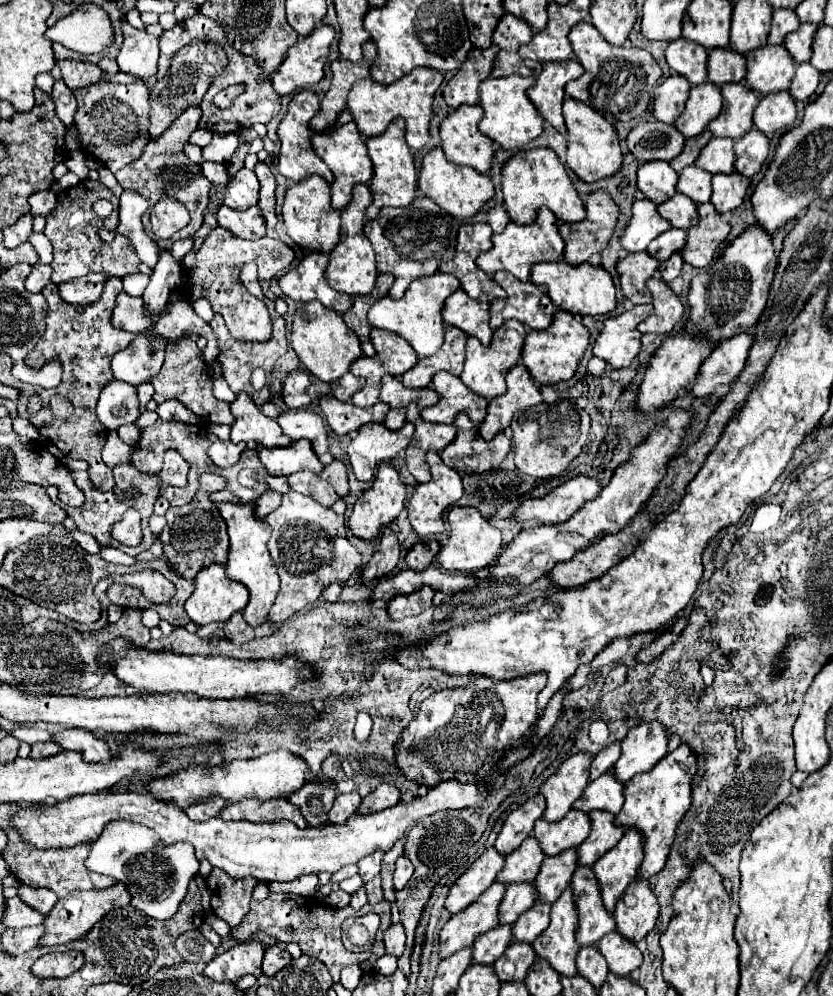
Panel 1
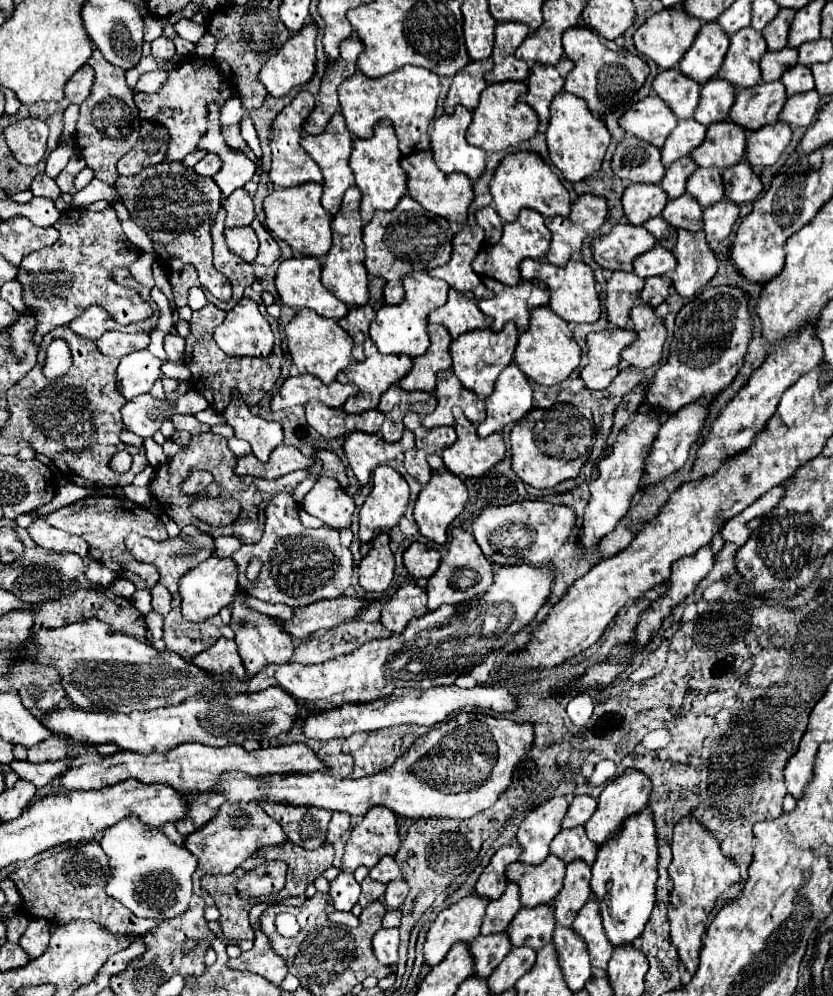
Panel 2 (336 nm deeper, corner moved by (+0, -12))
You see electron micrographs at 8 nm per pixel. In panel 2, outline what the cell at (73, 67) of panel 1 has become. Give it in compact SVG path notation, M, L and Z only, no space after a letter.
M84 64L64 86L64 92L66 92L66 98L72 102L72 104L82 104L88 94L90 94L90 88L94 84L94 70Z

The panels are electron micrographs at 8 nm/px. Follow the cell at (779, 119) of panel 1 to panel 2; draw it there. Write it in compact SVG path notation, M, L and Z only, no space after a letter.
M786 122L766 124L748 134L746 160L752 166L772 166L792 140L792 130Z

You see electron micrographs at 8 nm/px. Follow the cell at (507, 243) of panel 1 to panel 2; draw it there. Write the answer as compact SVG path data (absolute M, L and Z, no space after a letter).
M522 210L518 220L512 224L504 224L504 232L502 232L502 240L494 246L484 244L478 252L478 256L472 262L472 268L478 276L490 276L506 286L514 286L520 282L520 262L526 258L532 260L542 260L546 258L550 250L550 230L546 228L546 220L542 214L538 214L536 210Z

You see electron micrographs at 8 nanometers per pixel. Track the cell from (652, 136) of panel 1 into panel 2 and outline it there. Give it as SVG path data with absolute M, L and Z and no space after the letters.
M626 136L612 158L612 170L622 180L658 184L664 178L660 150L636 136Z

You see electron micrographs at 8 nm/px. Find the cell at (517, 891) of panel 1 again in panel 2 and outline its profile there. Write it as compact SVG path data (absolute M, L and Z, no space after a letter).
M506 932L478 936L470 942L470 952L474 956L474 974L488 978L490 972L502 962L502 958L512 950Z

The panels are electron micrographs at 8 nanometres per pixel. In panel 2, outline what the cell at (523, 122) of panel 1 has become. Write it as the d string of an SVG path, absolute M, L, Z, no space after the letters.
M524 82L488 84L480 96L480 104L472 112L472 124L468 128L466 140L486 152L502 152L528 142L538 132L538 116L534 116L532 108L522 100L526 92L528 86Z

